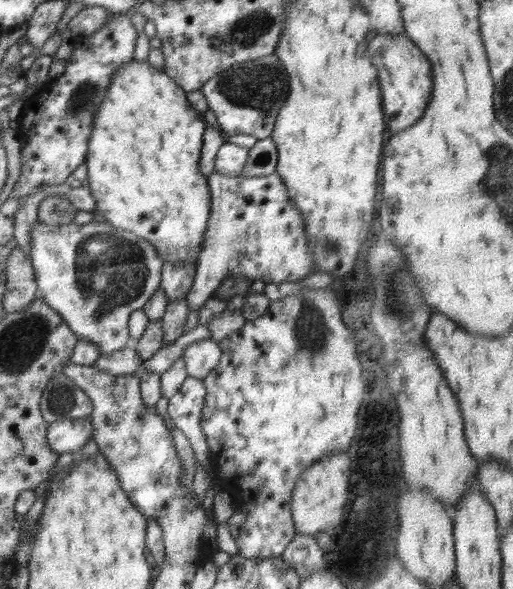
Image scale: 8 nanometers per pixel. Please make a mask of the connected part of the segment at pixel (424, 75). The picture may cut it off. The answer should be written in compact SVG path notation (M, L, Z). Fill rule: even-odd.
M405 32L402 35L380 33L370 40L366 51L379 74L387 134L403 132L424 115L432 99L432 64Z

